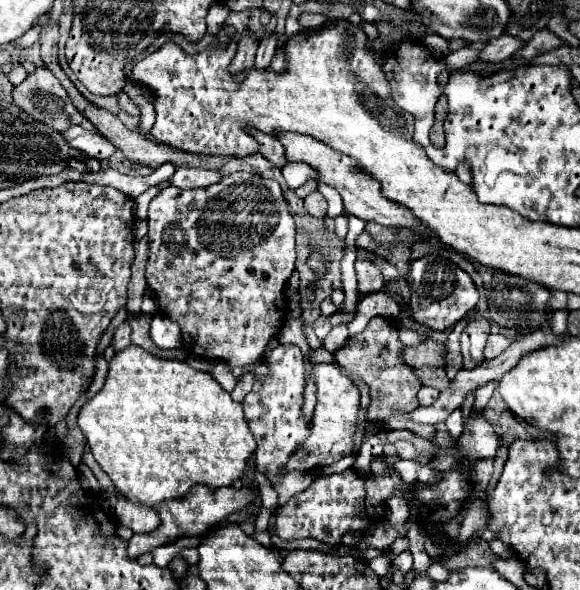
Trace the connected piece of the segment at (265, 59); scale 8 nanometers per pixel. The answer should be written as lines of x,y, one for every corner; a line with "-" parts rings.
270,34
266,36
266,40
258,46
258,52
256,52
256,60
254,60
254,66
256,70
266,70
270,66
270,60
276,52
276,34

